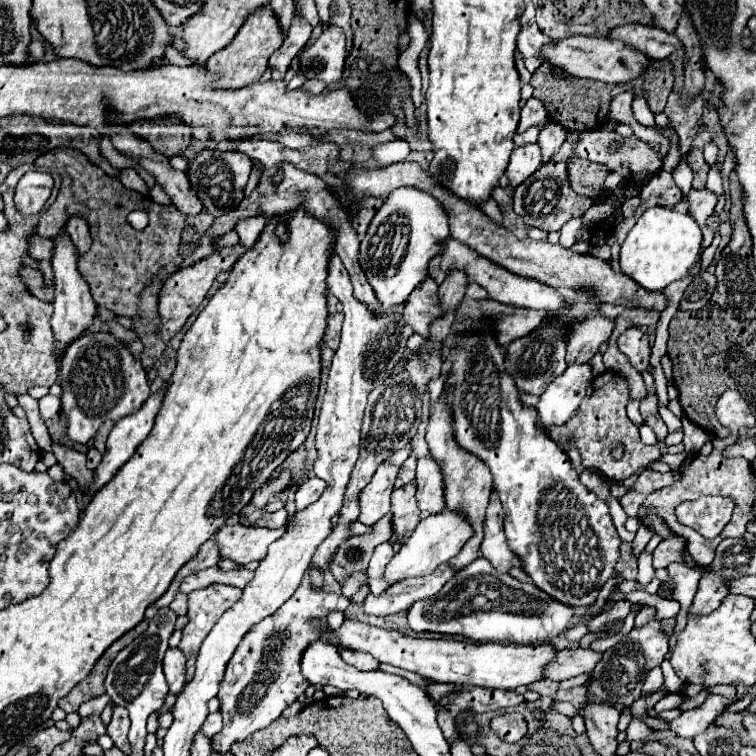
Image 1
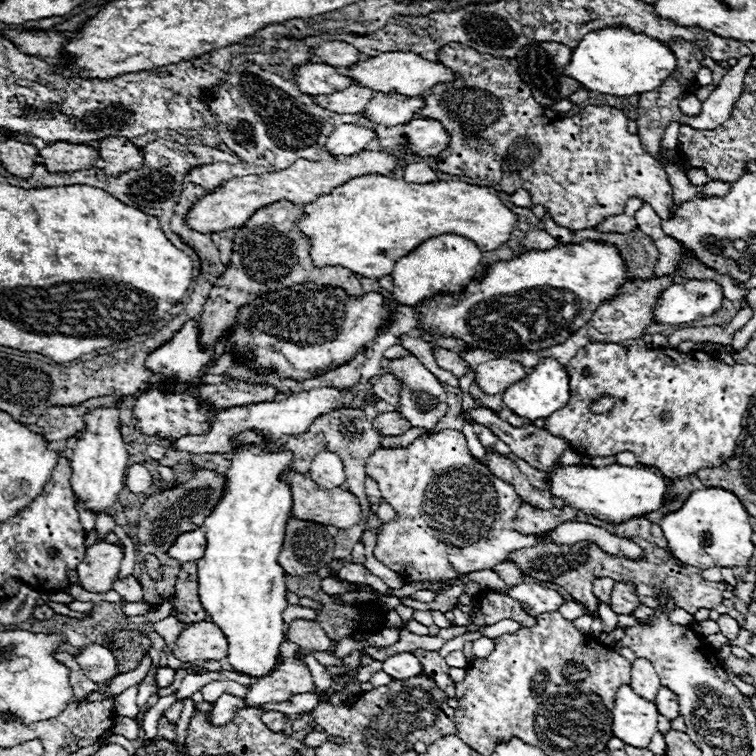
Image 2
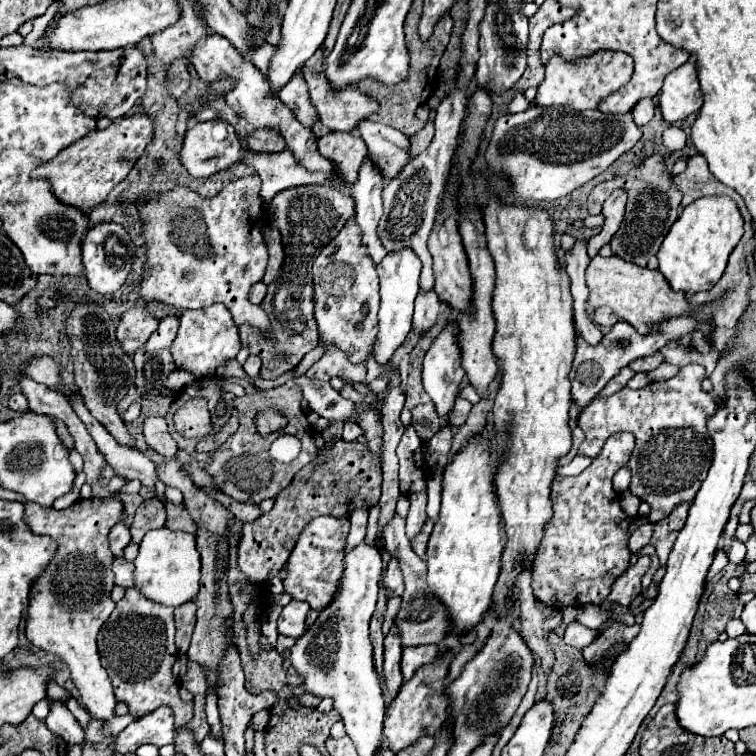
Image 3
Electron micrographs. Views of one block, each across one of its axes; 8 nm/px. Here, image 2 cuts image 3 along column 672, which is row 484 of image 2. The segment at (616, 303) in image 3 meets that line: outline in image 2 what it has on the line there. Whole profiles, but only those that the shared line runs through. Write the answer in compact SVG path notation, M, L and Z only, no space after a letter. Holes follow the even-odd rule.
M288 470L284 478L290 480L290 486L292 486L292 516L294 518L306 518L312 522L320 522L324 526L336 526L340 530L348 530L362 520L362 506L352 492L344 488L332 488L332 490L322 488L316 482L312 482L308 476L298 474L294 470Z

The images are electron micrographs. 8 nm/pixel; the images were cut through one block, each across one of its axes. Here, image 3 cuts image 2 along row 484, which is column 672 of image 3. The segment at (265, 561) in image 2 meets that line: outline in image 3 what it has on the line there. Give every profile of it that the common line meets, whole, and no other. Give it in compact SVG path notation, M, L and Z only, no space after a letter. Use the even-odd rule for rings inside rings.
M704 196L684 208L672 224L658 250L658 270L672 290L704 292L710 290L726 270L728 256L742 238L742 216L736 202L728 196Z

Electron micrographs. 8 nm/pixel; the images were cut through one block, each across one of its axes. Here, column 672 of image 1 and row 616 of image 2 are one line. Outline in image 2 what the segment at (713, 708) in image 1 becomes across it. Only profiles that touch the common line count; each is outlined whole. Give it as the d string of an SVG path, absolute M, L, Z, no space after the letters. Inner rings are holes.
M722 614L718 620L718 626L720 626L720 632L726 636L726 638L730 638L730 640L734 640L736 636L738 636L738 632L740 632L740 624L732 618L732 616L728 616L728 614Z

